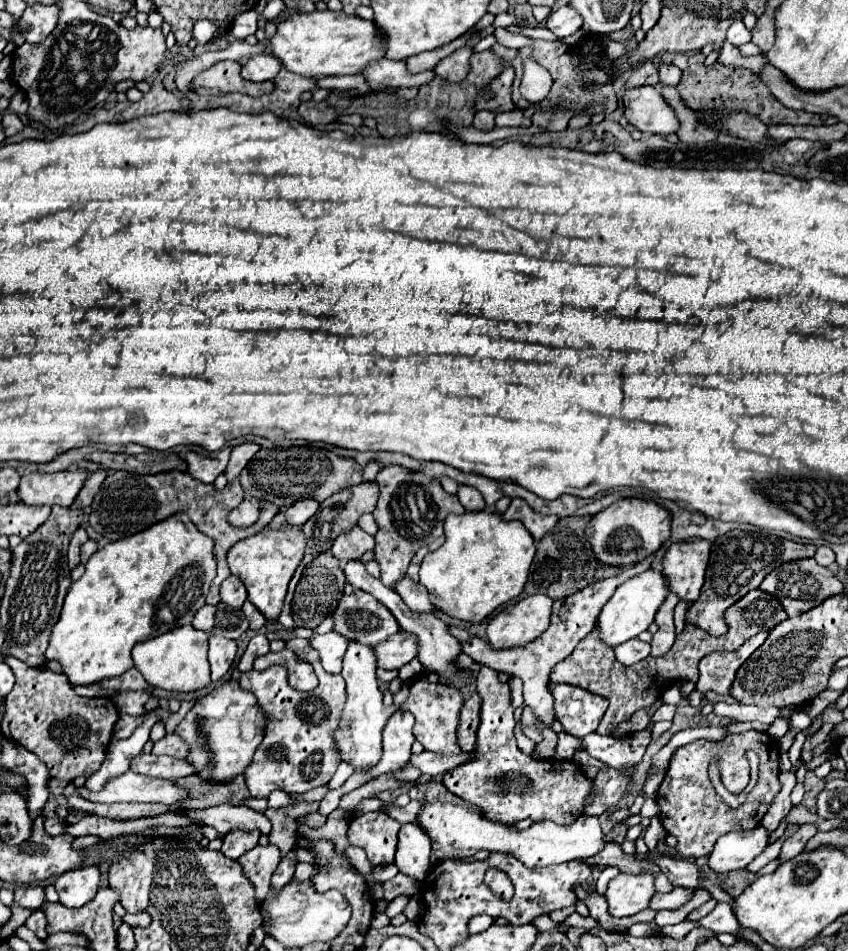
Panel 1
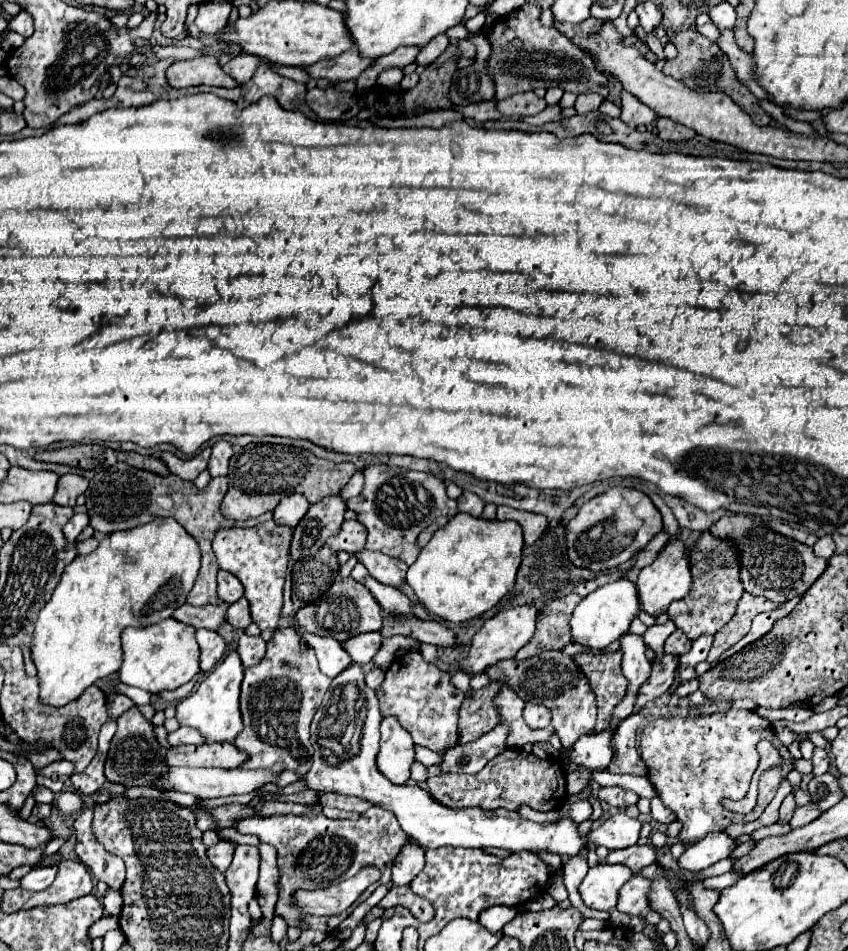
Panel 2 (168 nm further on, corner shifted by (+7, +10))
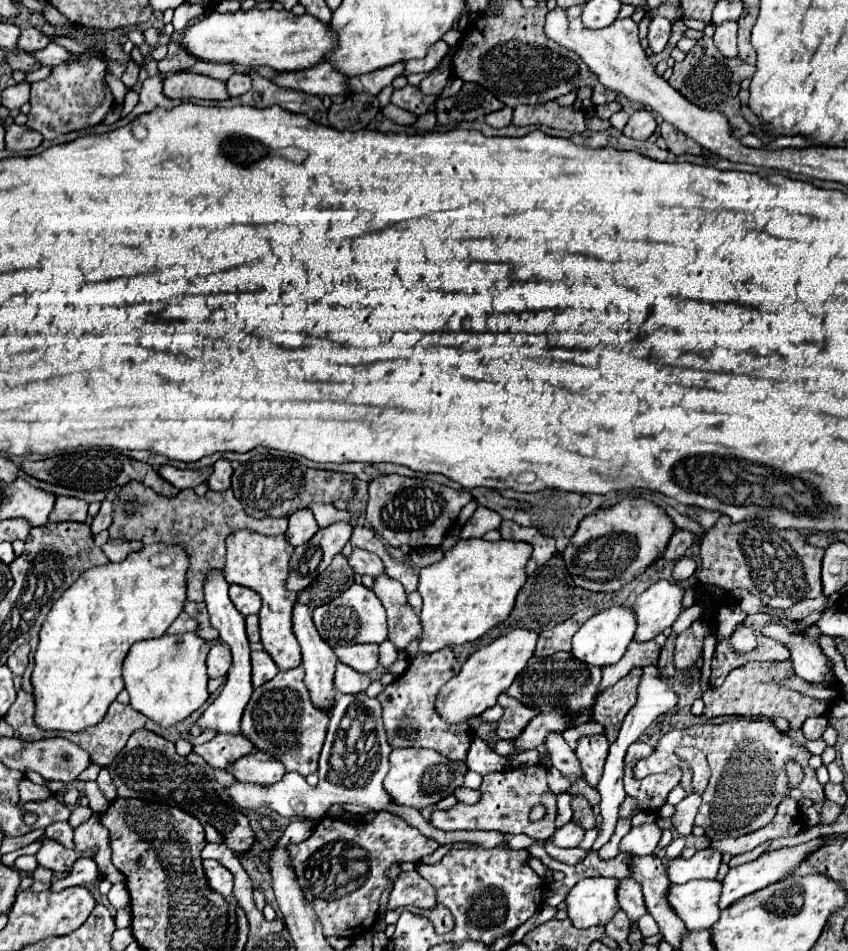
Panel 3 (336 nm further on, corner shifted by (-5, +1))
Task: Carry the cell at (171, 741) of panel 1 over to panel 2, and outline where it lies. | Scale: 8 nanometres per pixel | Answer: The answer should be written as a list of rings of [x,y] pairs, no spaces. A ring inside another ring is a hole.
[[[178,728],[176,732],[170,732],[168,734],[168,742],[170,746],[180,746],[180,744],[202,744],[204,738],[200,736],[198,730],[194,728]]]

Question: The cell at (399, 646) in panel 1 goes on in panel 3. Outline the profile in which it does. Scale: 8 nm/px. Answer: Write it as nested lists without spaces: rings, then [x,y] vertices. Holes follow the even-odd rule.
[[[344,645],[332,649],[340,663],[354,667],[354,671],[370,673],[378,667],[378,645]]]

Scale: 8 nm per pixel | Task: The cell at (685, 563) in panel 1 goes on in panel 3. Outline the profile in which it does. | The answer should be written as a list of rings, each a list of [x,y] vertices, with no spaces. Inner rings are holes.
[[[656,581],[650,589],[646,589],[632,607],[638,621],[634,641],[652,641],[666,627],[672,627],[682,611],[682,595],[684,589],[678,583],[668,581]]]

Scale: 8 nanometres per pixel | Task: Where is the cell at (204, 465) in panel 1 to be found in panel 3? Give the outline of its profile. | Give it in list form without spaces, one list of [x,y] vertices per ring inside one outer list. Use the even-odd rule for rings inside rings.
[[[162,465],[158,471],[160,471],[160,477],[168,479],[168,483],[172,483],[176,489],[192,489],[210,477],[212,467],[194,471],[194,469],[176,469],[172,465]]]

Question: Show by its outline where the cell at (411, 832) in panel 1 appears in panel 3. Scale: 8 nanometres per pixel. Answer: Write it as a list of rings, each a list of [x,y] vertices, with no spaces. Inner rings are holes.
[[[408,871],[400,875],[394,883],[394,889],[388,895],[388,911],[398,907],[416,907],[416,909],[432,909],[436,907],[436,889],[422,879],[418,873]]]

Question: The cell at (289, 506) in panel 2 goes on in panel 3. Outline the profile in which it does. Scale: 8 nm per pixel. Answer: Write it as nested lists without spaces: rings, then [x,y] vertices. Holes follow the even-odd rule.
[[[300,509],[296,513],[292,513],[288,517],[288,529],[286,529],[286,541],[292,545],[292,547],[298,547],[298,545],[304,545],[308,543],[316,531],[318,531],[318,523],[312,515],[310,509]]]

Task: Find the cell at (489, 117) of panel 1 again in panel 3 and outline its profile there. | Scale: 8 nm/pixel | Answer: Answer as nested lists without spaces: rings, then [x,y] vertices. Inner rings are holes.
[[[504,107],[500,111],[494,111],[494,113],[488,113],[486,115],[486,123],[492,125],[492,127],[506,127],[512,123],[512,109],[510,107]]]

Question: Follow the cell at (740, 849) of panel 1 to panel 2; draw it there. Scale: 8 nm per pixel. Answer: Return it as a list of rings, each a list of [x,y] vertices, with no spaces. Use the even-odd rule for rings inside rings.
[[[712,832],[712,834],[704,836],[704,840],[688,846],[686,852],[680,856],[678,864],[684,870],[700,872],[700,870],[706,870],[708,866],[712,866],[714,862],[728,858],[736,850],[736,846],[738,846],[738,840],[728,838],[728,834]]]

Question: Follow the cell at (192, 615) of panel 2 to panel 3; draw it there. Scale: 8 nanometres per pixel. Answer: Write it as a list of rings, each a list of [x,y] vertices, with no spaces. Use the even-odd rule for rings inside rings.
[[[180,613],[176,619],[174,619],[174,623],[168,627],[168,631],[166,633],[186,633],[186,631],[190,631],[190,633],[194,633],[196,631],[196,621],[190,617],[190,615],[186,615],[186,613]]]

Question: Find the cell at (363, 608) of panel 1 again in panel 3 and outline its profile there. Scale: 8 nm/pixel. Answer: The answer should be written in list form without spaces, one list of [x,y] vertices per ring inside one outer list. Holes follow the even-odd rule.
[[[352,585],[348,591],[344,591],[338,599],[332,603],[320,605],[314,609],[314,625],[320,633],[320,637],[330,647],[340,645],[354,645],[354,643],[376,643],[388,639],[388,627],[386,627],[386,611],[382,603],[376,599],[374,591],[366,589],[364,585]]]

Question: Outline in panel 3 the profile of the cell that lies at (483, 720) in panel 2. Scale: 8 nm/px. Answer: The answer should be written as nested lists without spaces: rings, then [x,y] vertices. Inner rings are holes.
[[[500,695],[498,705],[504,709],[504,715],[498,721],[496,735],[500,739],[506,739],[506,741],[516,739],[524,731],[524,727],[530,723],[530,719],[538,715],[534,709],[524,707],[520,701],[516,701],[516,699],[508,697],[508,695]]]

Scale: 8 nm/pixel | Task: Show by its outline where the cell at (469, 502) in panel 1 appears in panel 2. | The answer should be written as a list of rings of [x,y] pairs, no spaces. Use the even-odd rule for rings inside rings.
[[[462,492],[462,496],[458,498],[458,512],[468,512],[472,516],[480,516],[482,514],[482,508],[484,508],[484,502],[472,494],[472,492]]]

